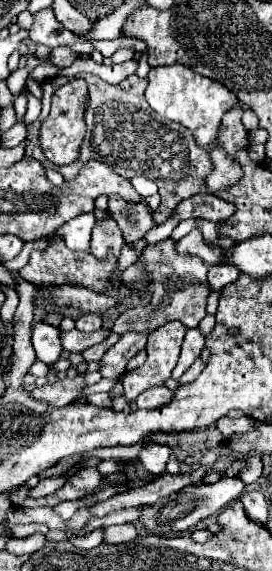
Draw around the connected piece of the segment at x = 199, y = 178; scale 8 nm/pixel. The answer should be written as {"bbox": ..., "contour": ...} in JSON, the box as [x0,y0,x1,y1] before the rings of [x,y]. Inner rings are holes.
{"bbox":[26,74,212,224],"contour":[[[84,74],[84,80],[90,90],[90,104],[86,108],[86,136],[80,146],[80,156],[76,162],[68,166],[58,166],[52,164],[44,152],[40,150],[38,144],[38,130],[40,130],[40,120],[28,124],[28,144],[26,144],[26,156],[36,158],[42,162],[46,168],[58,170],[64,180],[74,180],[82,164],[88,160],[100,160],[108,164],[116,174],[122,178],[134,178],[134,176],[144,176],[148,180],[154,180],[158,184],[158,192],[162,196],[160,208],[152,214],[156,224],[166,222],[178,208],[178,204],[194,194],[208,192],[204,178],[212,172],[212,162],[208,158],[208,152],[200,148],[190,134],[188,128],[174,128],[176,124],[164,120],[162,116],[156,116],[148,102],[144,100],[144,90],[146,90],[146,78],[138,76],[128,76],[120,84],[108,84],[102,78],[94,74]],[[140,88],[140,94],[138,94]],[[132,92],[132,94],[128,94]]]}

